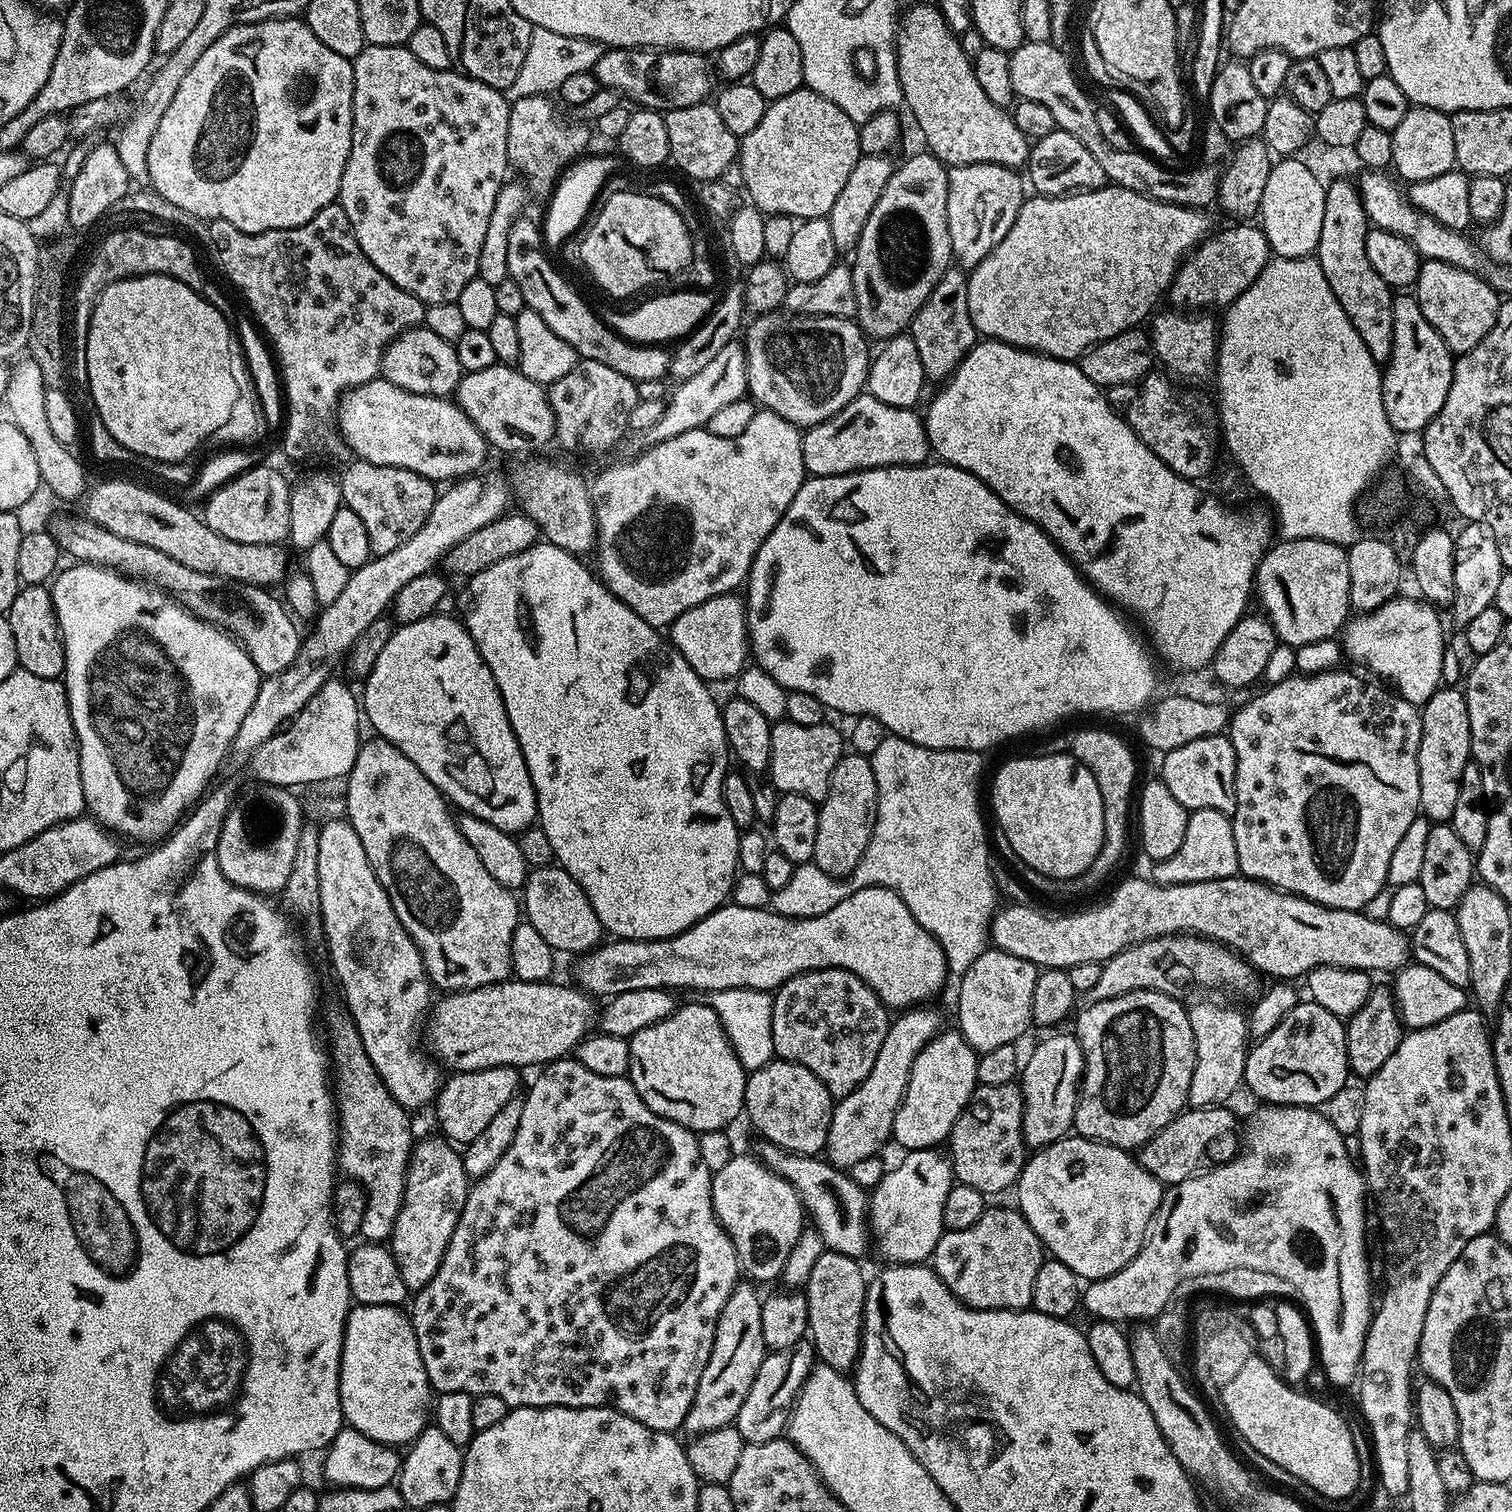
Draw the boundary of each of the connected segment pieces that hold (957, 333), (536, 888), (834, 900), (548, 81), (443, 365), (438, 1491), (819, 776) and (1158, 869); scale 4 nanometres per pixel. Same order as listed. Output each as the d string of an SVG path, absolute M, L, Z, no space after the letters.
M949 266L938 278L938 286L926 298L922 310L912 319L910 334L918 355L922 358L922 370L929 381L943 382L962 362L964 355L978 342L978 333L970 318L970 298L968 297L969 273L960 266Z
M560 865L533 867L529 871L527 882L520 890L520 900L527 923L534 926L538 934L550 943L552 950L558 954L563 952L583 954L603 941L601 920L594 913L585 892L578 886L573 876Z
M885 735L882 746L878 746L878 750L874 750L874 754L870 758L872 769L874 770L874 782L878 786L876 821L872 827L872 837L862 854L862 858L858 862L858 866L854 869L851 876L844 879L839 876L826 874L826 870L822 870L815 862L795 865L790 874L790 882L786 882L786 886L782 886L782 890L771 893L771 911L783 916L794 916L798 920L814 918L818 914L826 914L826 910L834 910L834 906L838 906L838 902L842 902L842 898L848 896L850 889L889 888L890 891L902 898L902 902L906 902L906 910L910 910L910 914L914 914L918 926L926 929L938 942L938 946L942 946L942 954L946 954L949 973L963 974L966 970L970 970L970 966L974 966L974 962L978 962L980 955L988 951L990 947L992 917L998 908L998 903L996 904L996 884L992 881L992 868L988 865L990 836L988 832L987 834L984 833L984 816L980 813L980 771L984 768L984 758L978 752L967 752L957 748L927 748L926 746L918 746L909 740L904 740L901 736Z
M533 27L530 34L530 47L526 50L526 58L514 82L506 89L509 101L518 98L530 98L531 96L548 96L559 93L562 82L567 77L583 72L591 72L592 67L602 58L605 45L596 40L587 40L581 36L567 36L566 34L554 34L554 30Z
M425 326L410 328L391 340L384 349L380 370L383 379L394 382L394 386L402 386L402 390L410 390L423 396L445 398L455 393L462 375L455 343L443 340Z
M424 1428L422 1434L418 1434L418 1438L407 1445L402 1456L398 1487L405 1505L409 1509L423 1510L426 1506L451 1502L458 1490L458 1482L462 1482L463 1465L461 1445L450 1442L450 1438L446 1438L440 1428Z
M787 718L777 720L772 725L770 734L770 762L767 775L770 783L780 794L802 794L806 798L823 802L828 797L830 778L834 766L838 766L840 757L845 755L846 740L831 722L818 726L798 726Z
M1197 808L1189 811L1186 822L1186 834L1182 837L1182 846L1170 854L1170 858L1162 858L1151 865L1150 878L1155 884L1189 884L1190 882L1210 882L1218 878L1230 878L1239 873L1238 846L1234 846L1234 830L1229 813Z

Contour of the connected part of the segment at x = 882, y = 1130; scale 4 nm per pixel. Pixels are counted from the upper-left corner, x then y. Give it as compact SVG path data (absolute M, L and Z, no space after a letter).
M913 1006L897 1016L900 1017L889 1023L882 1050L878 1050L878 1058L874 1058L870 1074L866 1074L864 1081L849 1096L839 1097L833 1107L826 1159L841 1170L850 1170L854 1162L877 1155L881 1151L879 1148L892 1140L894 1114L898 1114L898 1106L906 1094L914 1058L918 1058L922 1049L942 1031L940 1016L932 1006Z

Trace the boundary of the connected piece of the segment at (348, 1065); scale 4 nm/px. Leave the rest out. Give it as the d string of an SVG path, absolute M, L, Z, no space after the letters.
M341 1014L336 1016L328 1024L328 1036L332 1039L332 1048L330 1044L330 1060L336 1063L336 1076L334 1072L334 1099L336 1102L336 1111L338 1113L338 1143L336 1146L336 1163L339 1171L344 1171L343 1174L347 1179L356 1181L364 1187L366 1194L366 1214L362 1214L362 1226L360 1227L359 1235L368 1242L384 1242L389 1239L394 1230L394 1222L398 1218L398 1210L402 1210L402 1202L404 1201L404 1183L408 1177L408 1157L411 1155L414 1147L414 1135L412 1136L412 1124L408 1121L409 1113L402 1107L400 1103L390 1094L390 1090L386 1090L386 1086L382 1082L382 1078L374 1070L374 1062L370 1062L370 1058L366 1058L366 1046L362 1046L362 1038L358 1034L358 1030L354 1026L351 1016Z

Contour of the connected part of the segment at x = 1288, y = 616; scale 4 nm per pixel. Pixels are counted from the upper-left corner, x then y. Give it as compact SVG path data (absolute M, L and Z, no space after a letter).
M1314 538L1281 539L1273 543L1256 567L1254 592L1257 597L1260 595L1263 615L1274 626L1281 645L1289 644L1289 649L1295 650L1310 642L1333 639L1350 616L1350 562L1345 545Z

